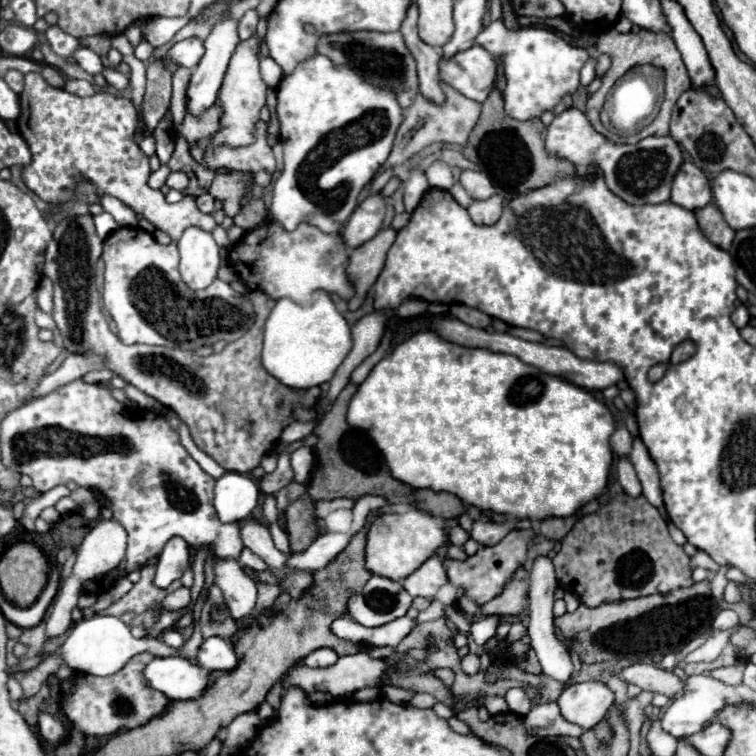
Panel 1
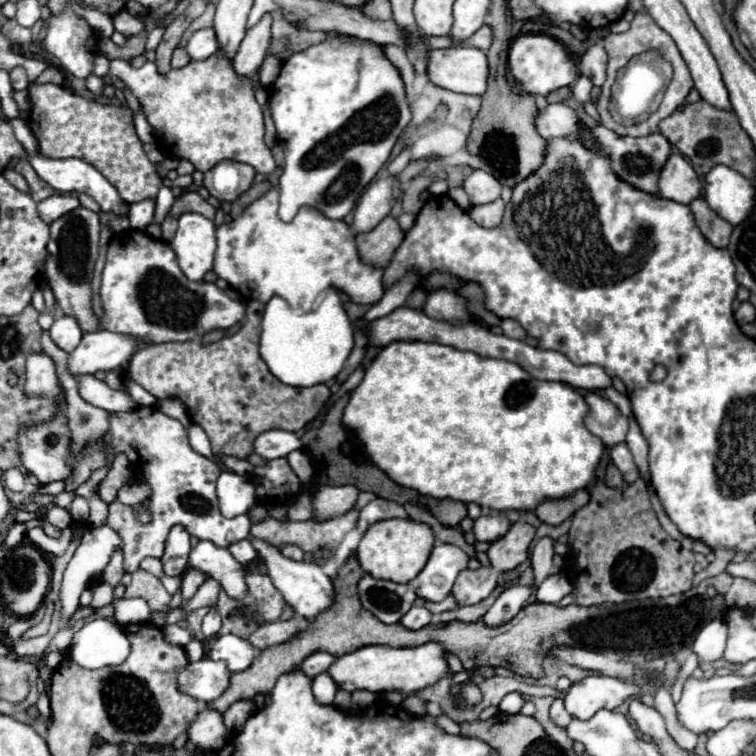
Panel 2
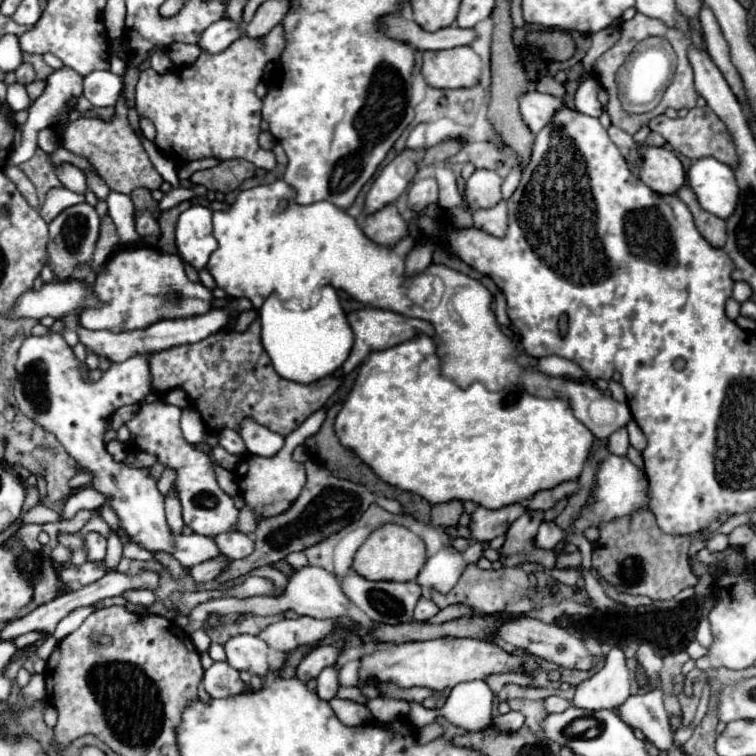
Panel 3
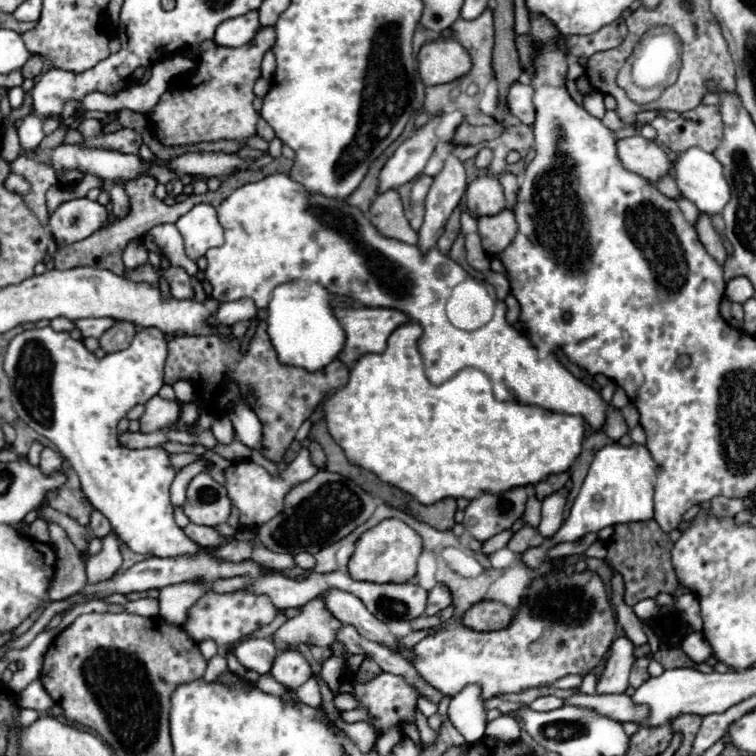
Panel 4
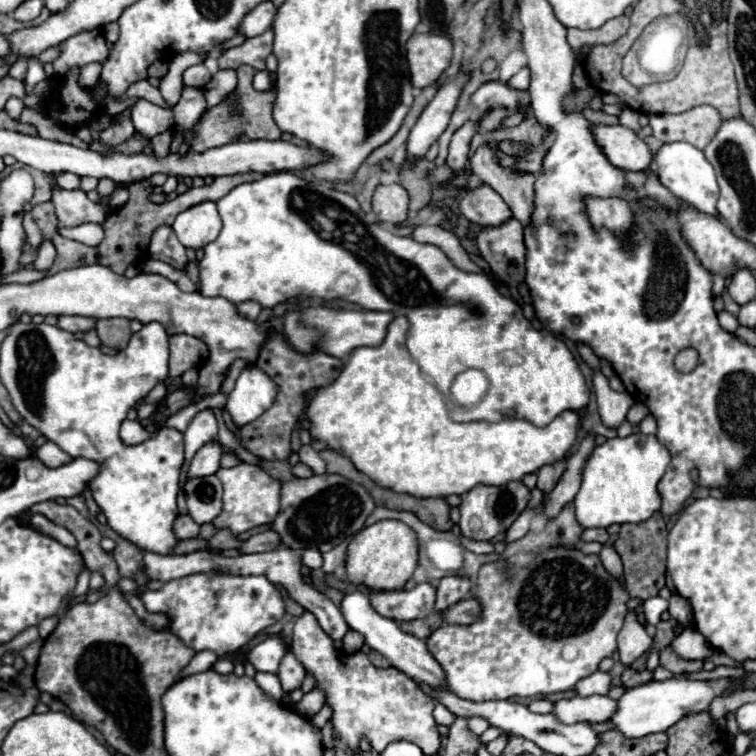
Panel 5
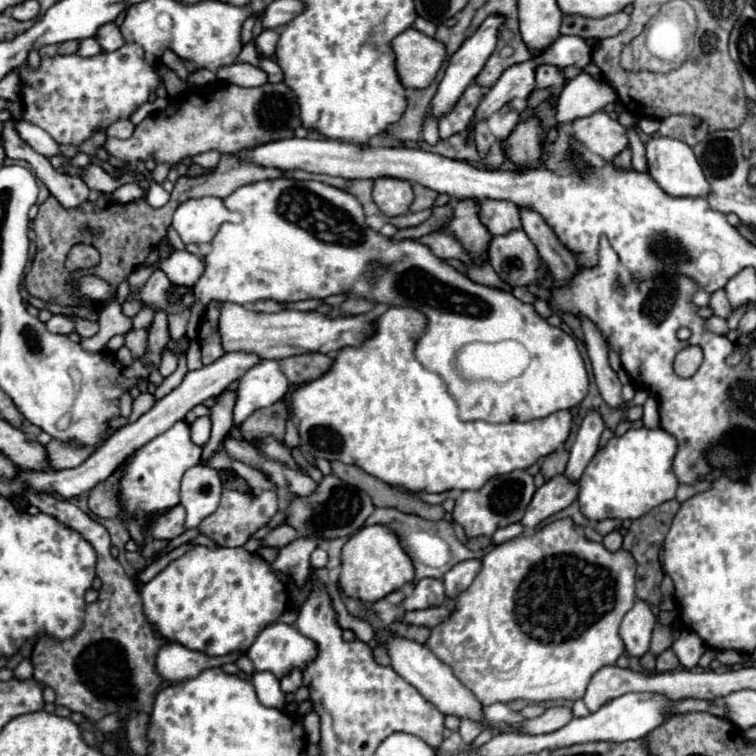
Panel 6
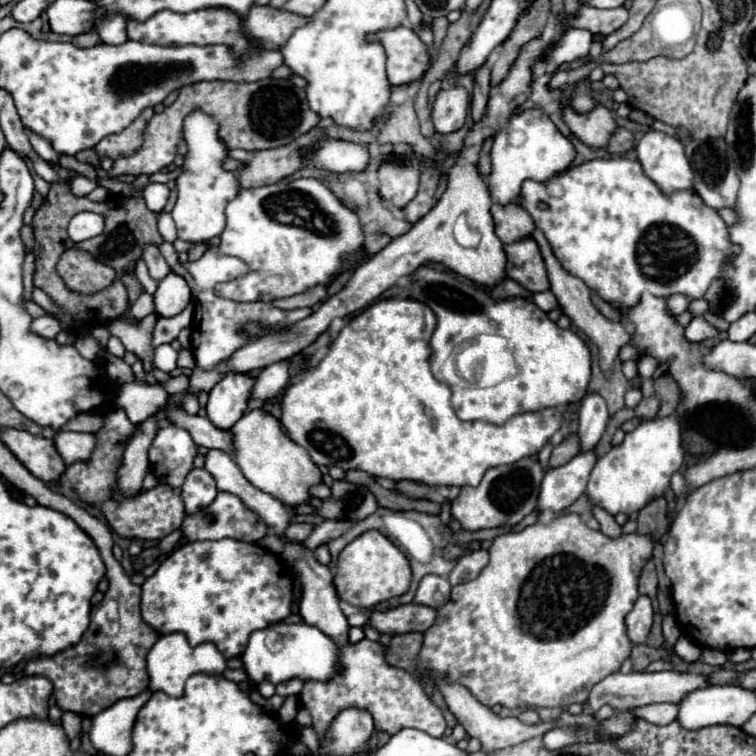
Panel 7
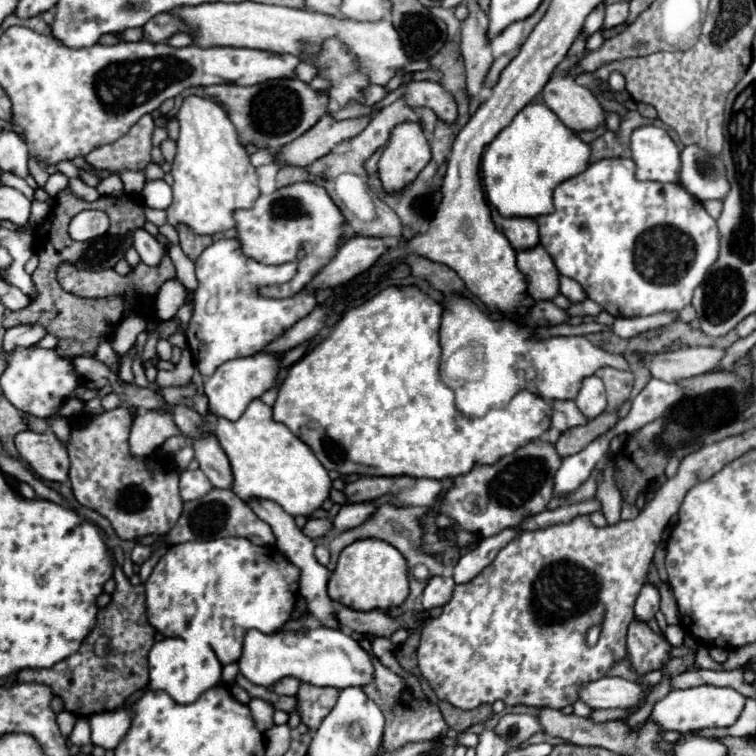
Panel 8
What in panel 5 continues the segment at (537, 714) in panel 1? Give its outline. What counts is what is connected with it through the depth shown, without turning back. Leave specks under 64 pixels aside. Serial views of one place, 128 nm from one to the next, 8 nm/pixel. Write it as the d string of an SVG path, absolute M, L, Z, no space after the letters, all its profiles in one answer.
M538 698L538 700L532 700L532 704L528 706L532 712L538 712L538 714L548 714L554 710L554 704L546 698Z

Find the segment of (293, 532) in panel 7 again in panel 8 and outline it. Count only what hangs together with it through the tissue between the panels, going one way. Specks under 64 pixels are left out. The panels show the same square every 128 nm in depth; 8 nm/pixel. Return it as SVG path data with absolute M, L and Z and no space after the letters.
M310 518L304 526L304 534L308 538L320 538L324 534L328 534L328 530L332 528L330 520L320 520L320 518Z

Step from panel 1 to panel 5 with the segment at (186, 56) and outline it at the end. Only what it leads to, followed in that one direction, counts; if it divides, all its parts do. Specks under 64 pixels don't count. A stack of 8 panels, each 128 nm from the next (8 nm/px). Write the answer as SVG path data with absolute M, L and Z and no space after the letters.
M262 2L254 10L250 10L242 22L238 24L236 32L242 34L244 38L252 38L262 34L266 28L272 26L272 16L276 14L276 8L272 8L272 2Z

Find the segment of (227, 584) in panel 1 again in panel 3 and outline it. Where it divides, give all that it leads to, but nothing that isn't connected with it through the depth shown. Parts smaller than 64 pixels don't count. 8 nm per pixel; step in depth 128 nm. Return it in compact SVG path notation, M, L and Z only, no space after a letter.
M48 332L46 336L30 336L22 342L16 370L18 380L14 384L14 396L20 410L36 420L44 430L52 432L78 462L78 468L94 474L92 486L108 496L108 504L120 518L130 540L150 552L170 552L184 568L192 568L220 556L216 542L208 536L172 536L164 518L164 496L156 490L156 480L150 478L144 468L130 468L114 462L104 448L102 438L110 426L108 418L112 418L120 406L142 402L146 394L152 392L146 354L132 356L132 360L124 360L120 364L110 364L110 370L104 372L98 382L88 384L80 378L80 366L72 348L60 334Z

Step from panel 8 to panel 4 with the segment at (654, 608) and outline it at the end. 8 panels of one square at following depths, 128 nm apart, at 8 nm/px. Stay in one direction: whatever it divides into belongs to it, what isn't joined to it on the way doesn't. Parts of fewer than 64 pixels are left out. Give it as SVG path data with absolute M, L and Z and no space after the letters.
M616 638L610 646L604 672L598 678L596 694L622 694L626 692L630 668L634 662L634 644L628 638Z

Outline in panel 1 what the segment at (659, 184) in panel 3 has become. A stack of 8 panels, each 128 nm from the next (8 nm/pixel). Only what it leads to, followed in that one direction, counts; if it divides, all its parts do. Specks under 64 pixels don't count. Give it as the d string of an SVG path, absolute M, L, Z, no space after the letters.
M684 162L680 172L676 174L672 186L672 202L686 210L698 210L712 202L710 180L692 162Z

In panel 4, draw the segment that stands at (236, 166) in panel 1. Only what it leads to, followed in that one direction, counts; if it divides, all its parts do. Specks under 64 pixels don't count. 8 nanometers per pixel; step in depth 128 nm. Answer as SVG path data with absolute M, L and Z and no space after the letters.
M260 28L258 34L244 46L222 48L212 40L204 40L198 50L198 70L186 84L166 90L158 104L148 112L148 120L156 138L164 146L184 146L198 142L238 140L246 142L256 134L258 112L254 108L254 82L260 78L260 64L276 42L274 28Z

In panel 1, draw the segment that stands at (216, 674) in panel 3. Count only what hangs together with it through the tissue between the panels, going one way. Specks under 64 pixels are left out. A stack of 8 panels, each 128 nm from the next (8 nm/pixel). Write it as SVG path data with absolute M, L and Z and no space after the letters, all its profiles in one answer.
M182 656L154 658L144 666L142 676L152 690L162 692L170 700L198 698L208 684L208 672L196 664L192 666Z

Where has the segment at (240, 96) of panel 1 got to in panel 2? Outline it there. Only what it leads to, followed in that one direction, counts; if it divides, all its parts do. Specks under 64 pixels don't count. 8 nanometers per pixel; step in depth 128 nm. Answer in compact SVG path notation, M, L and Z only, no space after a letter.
M268 14L260 20L260 24L256 24L256 28L250 28L232 60L236 74L250 80L254 90L262 88L262 84L254 80L254 76L270 48L270 24L272 24L272 16Z

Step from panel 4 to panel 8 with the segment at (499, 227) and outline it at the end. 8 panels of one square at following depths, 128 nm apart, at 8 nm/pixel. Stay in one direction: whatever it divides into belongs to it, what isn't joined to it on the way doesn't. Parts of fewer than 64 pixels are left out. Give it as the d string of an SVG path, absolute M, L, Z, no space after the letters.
M542 244L516 254L518 270L524 274L528 294L534 300L552 300L558 294L558 270Z

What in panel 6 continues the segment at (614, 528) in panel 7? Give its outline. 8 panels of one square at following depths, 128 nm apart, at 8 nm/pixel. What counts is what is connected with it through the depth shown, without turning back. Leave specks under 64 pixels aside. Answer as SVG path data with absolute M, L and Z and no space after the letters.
M614 530L614 532L606 534L602 544L604 544L610 552L618 552L618 550L622 548L622 536L620 536L620 532L618 532L618 530Z

